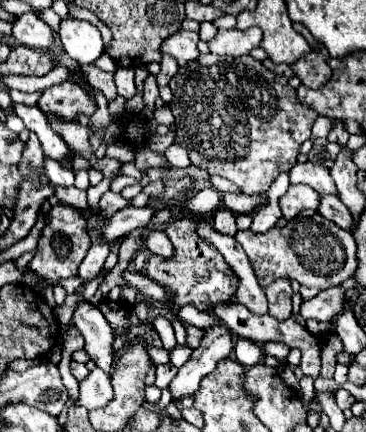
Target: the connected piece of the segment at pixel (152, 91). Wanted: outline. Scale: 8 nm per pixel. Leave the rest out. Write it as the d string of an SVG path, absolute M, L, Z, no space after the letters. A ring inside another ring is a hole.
M152 74L146 78L142 94L144 94L144 104L146 104L148 108L150 108L150 106L154 106L154 100L158 98L158 84L156 84L156 78L154 78Z

